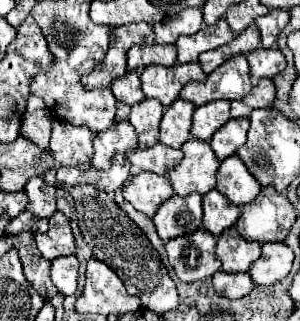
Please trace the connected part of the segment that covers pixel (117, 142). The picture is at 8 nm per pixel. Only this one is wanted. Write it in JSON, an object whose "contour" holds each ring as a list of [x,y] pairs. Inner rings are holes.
{"contour":[[[114,122],[106,132],[96,134],[92,166],[98,170],[106,170],[112,164],[114,154],[126,154],[136,146],[138,138],[130,122]]]}

